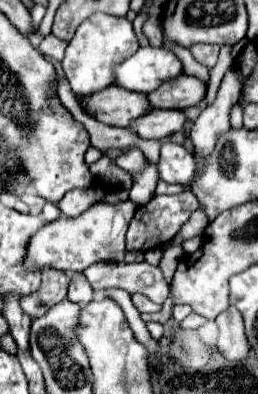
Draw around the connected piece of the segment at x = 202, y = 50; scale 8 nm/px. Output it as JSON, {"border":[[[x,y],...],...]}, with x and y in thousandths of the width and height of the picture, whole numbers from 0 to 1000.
{"border":[[[748,114],[740,135],[779,165],[818,175],[841,160],[841,145],[849,145],[849,114]]]}

